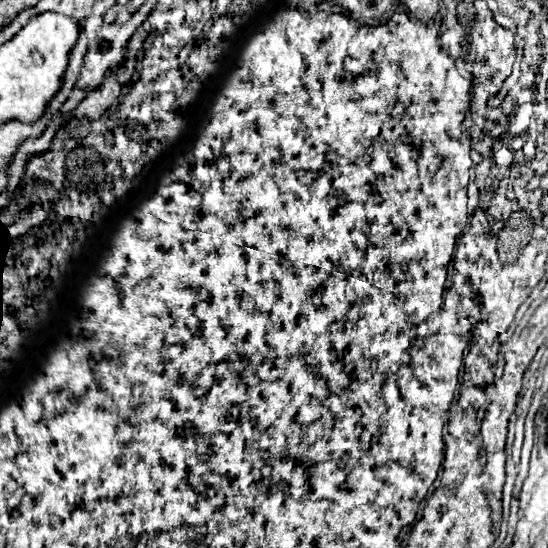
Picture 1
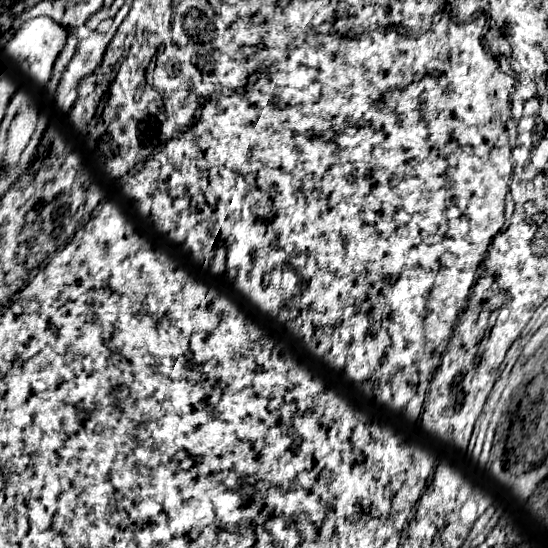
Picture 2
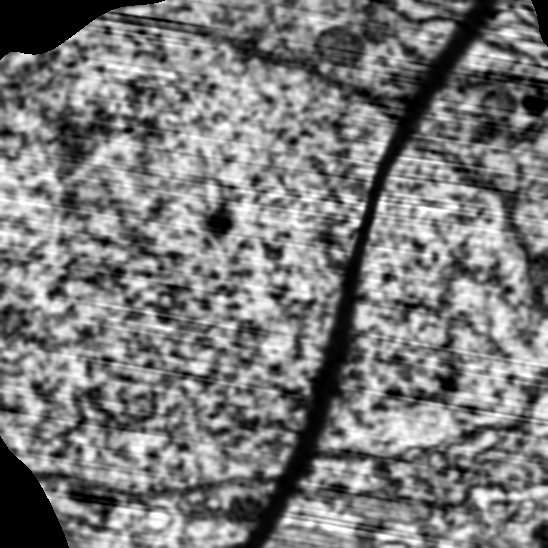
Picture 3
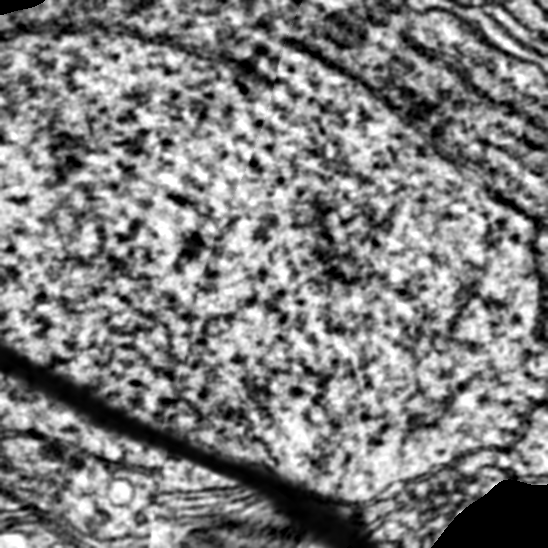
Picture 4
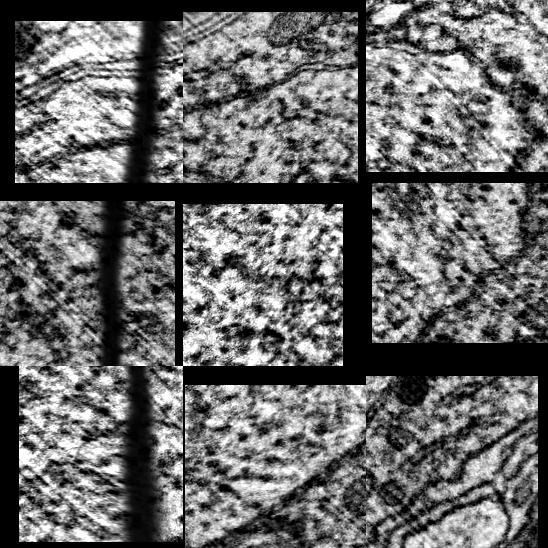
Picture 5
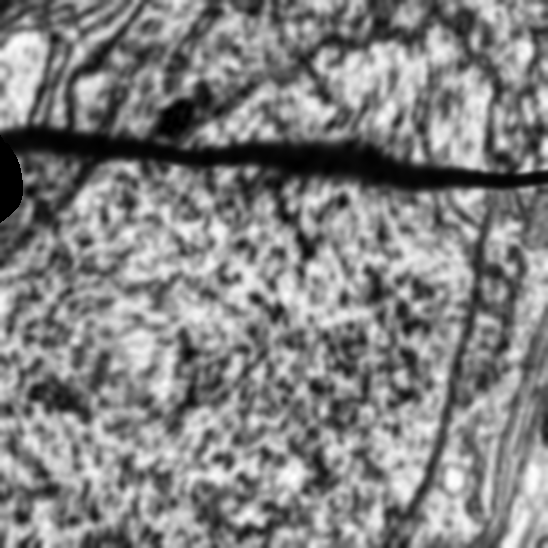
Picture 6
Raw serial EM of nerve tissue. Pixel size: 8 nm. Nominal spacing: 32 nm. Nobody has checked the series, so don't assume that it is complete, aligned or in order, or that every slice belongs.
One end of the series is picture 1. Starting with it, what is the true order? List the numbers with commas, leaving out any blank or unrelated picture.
1, 2, 5, 6, 4, 3

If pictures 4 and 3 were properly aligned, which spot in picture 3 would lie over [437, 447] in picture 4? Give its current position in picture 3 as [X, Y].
[444, 421]

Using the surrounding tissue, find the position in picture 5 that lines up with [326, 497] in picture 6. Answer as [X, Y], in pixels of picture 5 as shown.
[51, 219]

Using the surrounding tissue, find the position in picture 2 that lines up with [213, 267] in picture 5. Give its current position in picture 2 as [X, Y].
[294, 308]

